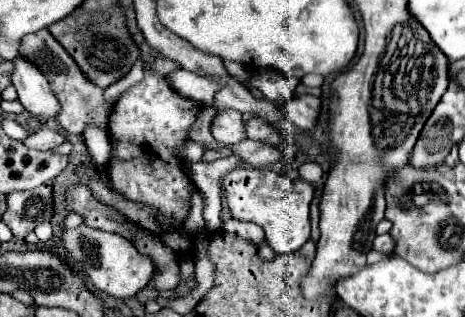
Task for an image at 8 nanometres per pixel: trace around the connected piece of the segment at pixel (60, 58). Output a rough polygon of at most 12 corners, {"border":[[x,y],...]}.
{"border":[[39,30],[21,56],[39,64],[61,104],[55,122],[69,134],[107,128],[111,106],[65,48]]}

